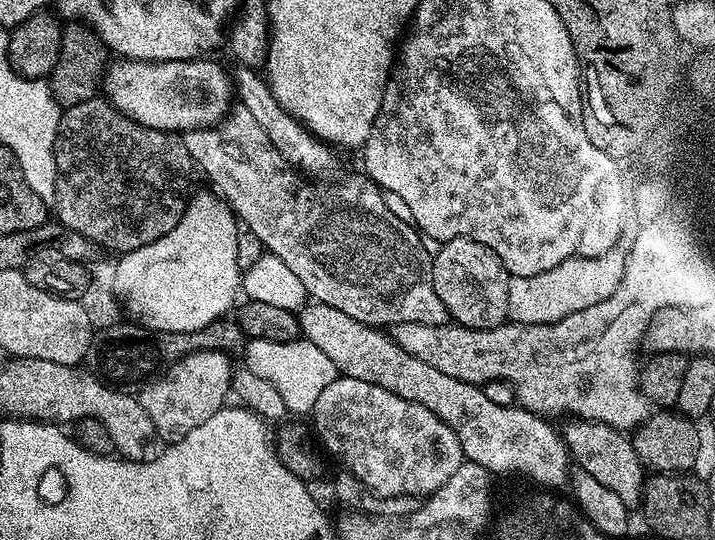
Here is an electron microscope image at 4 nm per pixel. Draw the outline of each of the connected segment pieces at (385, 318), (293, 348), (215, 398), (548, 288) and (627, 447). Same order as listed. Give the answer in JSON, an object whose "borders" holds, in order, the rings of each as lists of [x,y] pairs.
{"borders":[[[[241,106],[233,107],[218,124],[208,128],[196,128],[192,132],[183,133],[182,139],[186,150],[190,150],[190,158],[198,165],[199,171],[200,168],[204,171],[205,178],[213,184],[211,187],[219,193],[224,203],[231,208],[232,213],[236,215],[237,221],[243,227],[245,224],[268,247],[265,249],[271,255],[282,258],[282,262],[286,266],[290,266],[291,272],[298,277],[298,282],[302,282],[305,293],[315,303],[334,306],[334,310],[342,310],[342,314],[350,314],[350,318],[358,318],[358,322],[373,326],[391,326],[402,322],[422,322],[426,326],[438,326],[439,324],[449,323],[450,317],[446,306],[442,302],[442,298],[438,298],[438,294],[434,290],[432,260],[430,259],[430,252],[424,249],[425,241],[422,239],[421,233],[409,221],[394,218],[394,214],[390,214],[390,206],[386,206],[384,201],[384,192],[373,180],[368,179],[367,175],[364,175],[360,180],[348,180],[348,184],[341,185],[341,189],[331,191],[330,194],[319,195],[306,182],[304,184],[296,184],[297,169],[292,167],[286,158],[275,149],[275,146],[271,144],[270,138],[267,137],[266,130],[254,120],[253,115],[248,110]]],[[[302,336],[297,340],[291,340],[290,342],[268,342],[265,339],[249,339],[245,343],[242,356],[245,356],[245,367],[252,371],[252,373],[259,376],[261,379],[275,386],[281,397],[284,399],[284,404],[289,413],[309,415],[314,406],[314,402],[318,400],[318,397],[325,388],[330,386],[332,381],[336,380],[339,376],[337,367],[334,366],[334,362],[331,362],[322,350],[318,349],[309,340],[304,339]]],[[[214,349],[191,352],[182,359],[175,360],[169,368],[164,369],[162,375],[155,382],[149,383],[139,393],[140,405],[146,410],[146,414],[152,419],[152,426],[157,437],[160,436],[164,442],[175,442],[181,440],[186,433],[194,430],[194,426],[202,426],[206,418],[210,418],[215,412],[225,407],[229,398],[230,389],[233,387],[234,365],[232,366],[229,353],[216,352]]],[[[613,250],[599,258],[573,258],[567,260],[554,270],[546,270],[542,276],[511,277],[508,294],[511,319],[518,324],[553,324],[566,314],[574,314],[577,308],[594,306],[594,302],[610,298],[610,294],[614,294],[614,290],[618,290],[618,286],[624,277],[625,259],[626,256],[623,251]]],[[[569,419],[565,428],[562,428],[564,445],[568,447],[571,459],[580,463],[579,467],[589,472],[602,486],[614,490],[622,502],[626,502],[629,510],[641,507],[644,499],[644,482],[646,469],[638,458],[631,439],[621,429],[604,424],[600,420]]]]}

